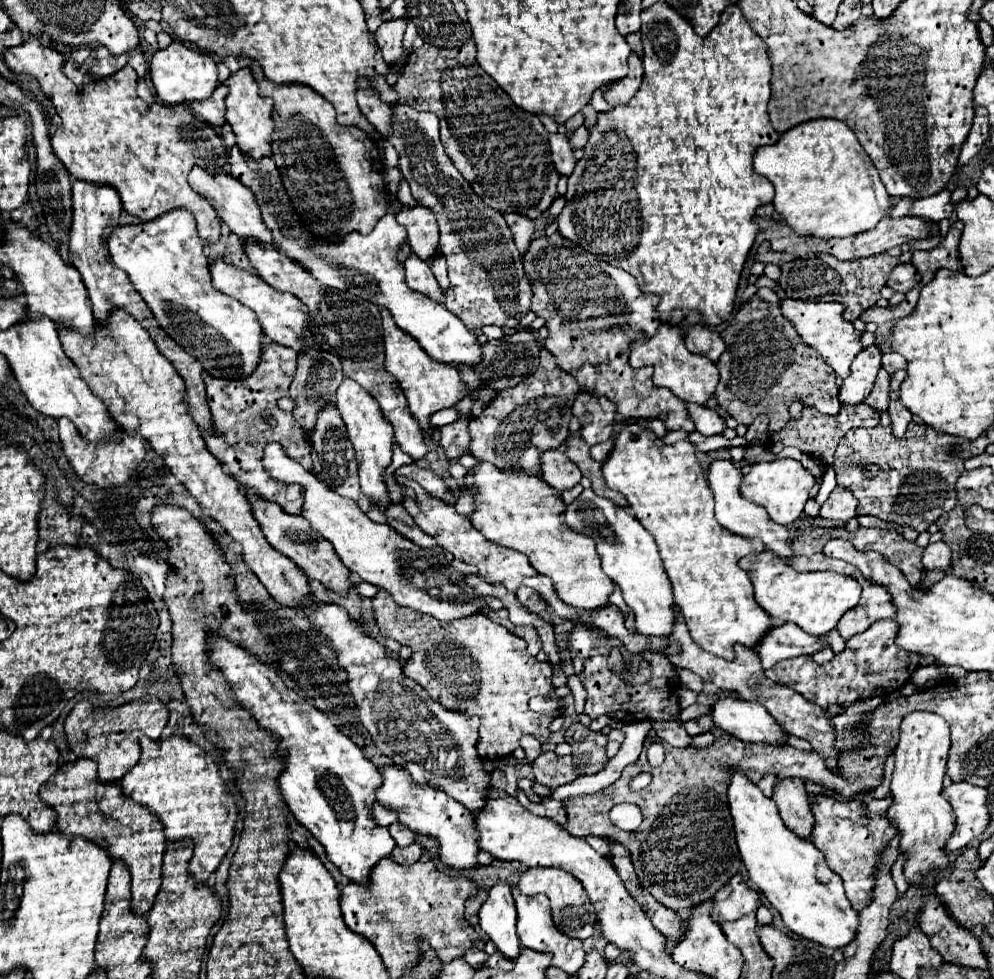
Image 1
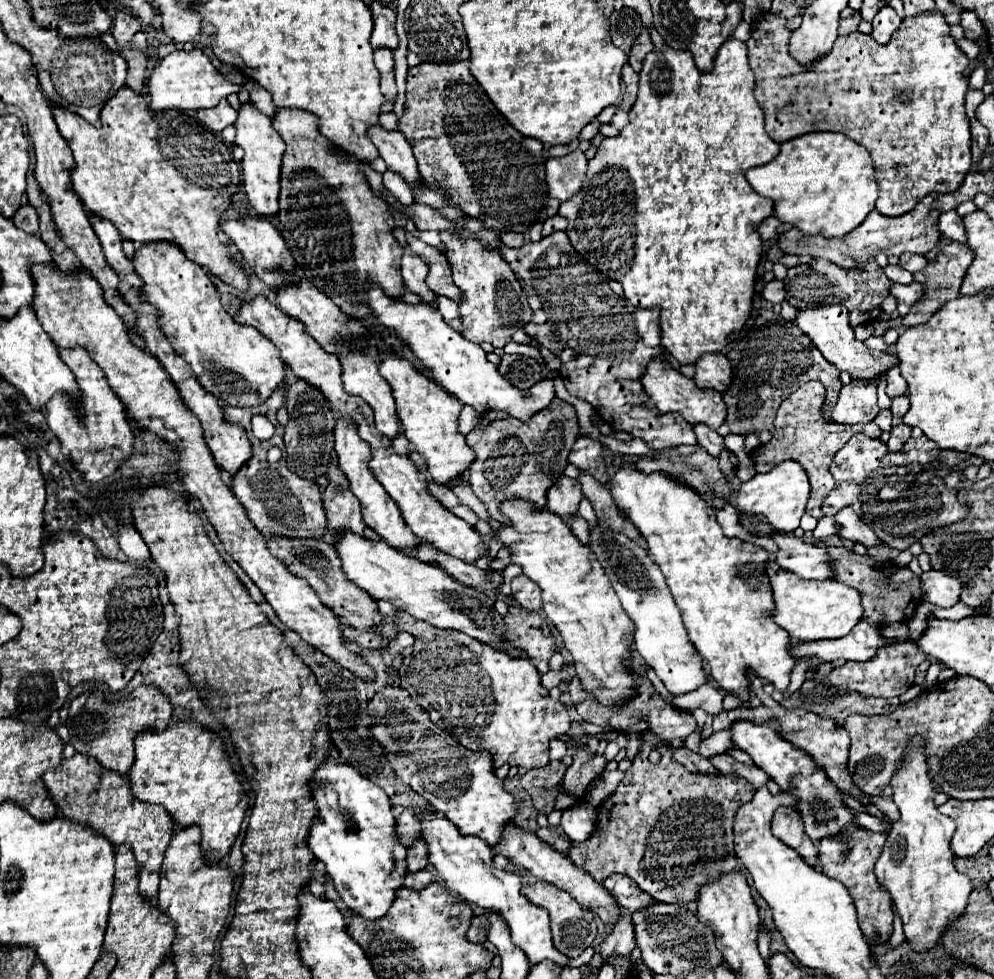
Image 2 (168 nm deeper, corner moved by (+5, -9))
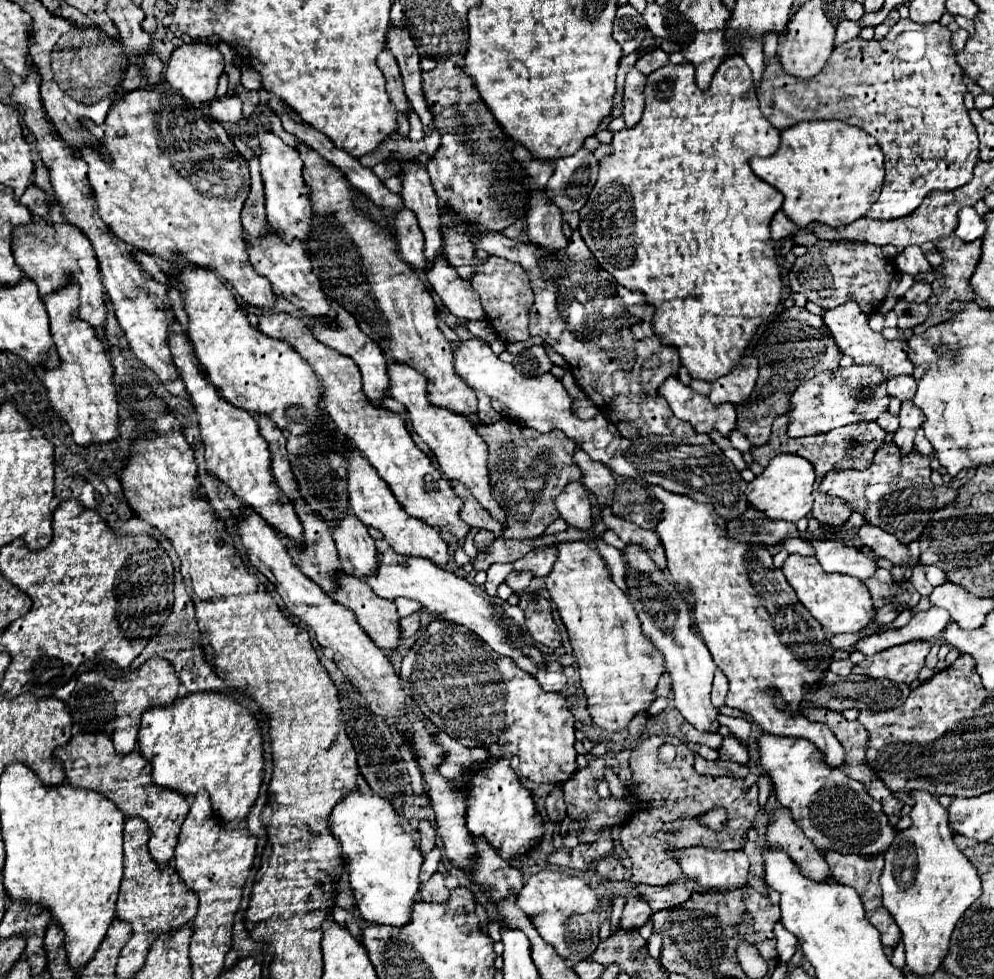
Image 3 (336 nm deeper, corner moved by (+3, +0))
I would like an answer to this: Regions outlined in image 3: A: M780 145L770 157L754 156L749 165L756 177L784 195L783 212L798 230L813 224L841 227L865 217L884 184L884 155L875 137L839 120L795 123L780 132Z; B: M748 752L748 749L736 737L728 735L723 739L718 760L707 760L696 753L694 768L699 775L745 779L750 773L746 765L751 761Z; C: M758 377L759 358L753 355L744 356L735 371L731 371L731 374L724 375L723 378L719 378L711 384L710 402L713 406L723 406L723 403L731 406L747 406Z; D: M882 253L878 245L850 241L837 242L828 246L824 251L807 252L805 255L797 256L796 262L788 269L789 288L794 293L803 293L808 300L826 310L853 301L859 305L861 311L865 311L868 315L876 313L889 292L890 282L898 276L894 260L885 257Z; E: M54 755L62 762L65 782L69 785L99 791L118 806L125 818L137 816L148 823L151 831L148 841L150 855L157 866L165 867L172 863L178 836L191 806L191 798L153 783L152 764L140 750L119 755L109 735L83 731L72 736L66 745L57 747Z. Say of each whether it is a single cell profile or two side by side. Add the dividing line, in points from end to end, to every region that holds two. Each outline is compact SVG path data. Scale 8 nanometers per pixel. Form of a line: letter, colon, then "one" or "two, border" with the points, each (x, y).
A: one
B: two, border (719, 758), (732, 760), (745, 765)
C: one
D: one
E: one

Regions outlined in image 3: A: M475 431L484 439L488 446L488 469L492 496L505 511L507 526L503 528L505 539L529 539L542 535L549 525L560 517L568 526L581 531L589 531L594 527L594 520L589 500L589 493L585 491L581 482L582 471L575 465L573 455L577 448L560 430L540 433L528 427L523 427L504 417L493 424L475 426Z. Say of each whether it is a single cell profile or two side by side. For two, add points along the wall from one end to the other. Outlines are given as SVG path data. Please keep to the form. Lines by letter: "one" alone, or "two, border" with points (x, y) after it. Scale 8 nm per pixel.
A: two, border (580, 481), (576, 480), (569, 483), (554, 500), (554, 506), (561, 516)

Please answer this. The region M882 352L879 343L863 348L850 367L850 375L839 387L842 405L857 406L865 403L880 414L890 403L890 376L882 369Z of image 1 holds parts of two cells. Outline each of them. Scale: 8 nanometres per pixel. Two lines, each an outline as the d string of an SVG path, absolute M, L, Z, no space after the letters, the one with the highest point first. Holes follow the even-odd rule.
M879 343L863 348L850 367L850 375L839 387L839 401L842 405L857 406L867 400L882 368L882 352Z
M882 369L877 374L877 380L875 380L875 385L872 387L871 394L868 395L865 404L869 405L878 411L880 414L888 410L888 405L890 403L890 376L885 369Z

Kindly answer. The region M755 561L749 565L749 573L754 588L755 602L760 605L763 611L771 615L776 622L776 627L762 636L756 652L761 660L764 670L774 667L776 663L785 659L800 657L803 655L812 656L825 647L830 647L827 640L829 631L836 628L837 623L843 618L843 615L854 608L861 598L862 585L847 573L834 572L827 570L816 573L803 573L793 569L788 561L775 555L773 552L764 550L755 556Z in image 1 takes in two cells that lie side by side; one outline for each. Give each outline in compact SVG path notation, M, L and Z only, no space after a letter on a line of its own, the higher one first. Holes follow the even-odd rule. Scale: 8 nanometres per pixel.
M764 550L749 565L755 602L771 615L777 625L795 623L810 635L827 636L836 628L843 615L854 608L861 598L862 585L847 573L827 570L803 573L793 569L788 561Z
M784 623L762 636L756 652L766 670L785 659L812 656L825 647L830 647L827 636L810 635L795 623Z

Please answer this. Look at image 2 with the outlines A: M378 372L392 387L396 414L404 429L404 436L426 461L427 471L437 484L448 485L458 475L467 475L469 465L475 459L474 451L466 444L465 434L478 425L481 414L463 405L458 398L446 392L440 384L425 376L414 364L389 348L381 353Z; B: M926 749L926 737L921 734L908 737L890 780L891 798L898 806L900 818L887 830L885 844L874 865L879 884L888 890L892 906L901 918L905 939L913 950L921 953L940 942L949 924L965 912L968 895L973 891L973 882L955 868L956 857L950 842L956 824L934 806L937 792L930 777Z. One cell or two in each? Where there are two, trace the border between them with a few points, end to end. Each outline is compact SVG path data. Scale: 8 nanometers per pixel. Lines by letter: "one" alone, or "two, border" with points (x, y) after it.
A: two, border (463, 405), (458, 415), (457, 429), (464, 435)
B: one

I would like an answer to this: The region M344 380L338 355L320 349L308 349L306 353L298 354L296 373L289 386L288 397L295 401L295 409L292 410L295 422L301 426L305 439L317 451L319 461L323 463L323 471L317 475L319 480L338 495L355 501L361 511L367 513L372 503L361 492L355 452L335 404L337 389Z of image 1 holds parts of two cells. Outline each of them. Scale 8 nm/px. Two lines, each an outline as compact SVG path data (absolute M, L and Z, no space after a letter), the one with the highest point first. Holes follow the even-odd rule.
M308 349L306 353L298 354L297 368L289 386L288 397L295 401L295 409L292 410L295 422L301 426L306 440L310 440L319 412L324 407L336 402L336 392L345 380L339 356L329 351L320 349Z
M332 403L324 407L323 411L319 412L318 419L315 425L315 432L312 432L310 440L308 440L311 448L317 451L319 461L323 463L323 471L319 473L318 478L325 483L327 487L333 489L335 493L345 498L352 499L357 503L363 513L367 513L371 507L369 498L363 496L360 488L360 480L358 477L358 464L355 459L351 441L347 437L347 430L336 404Z

